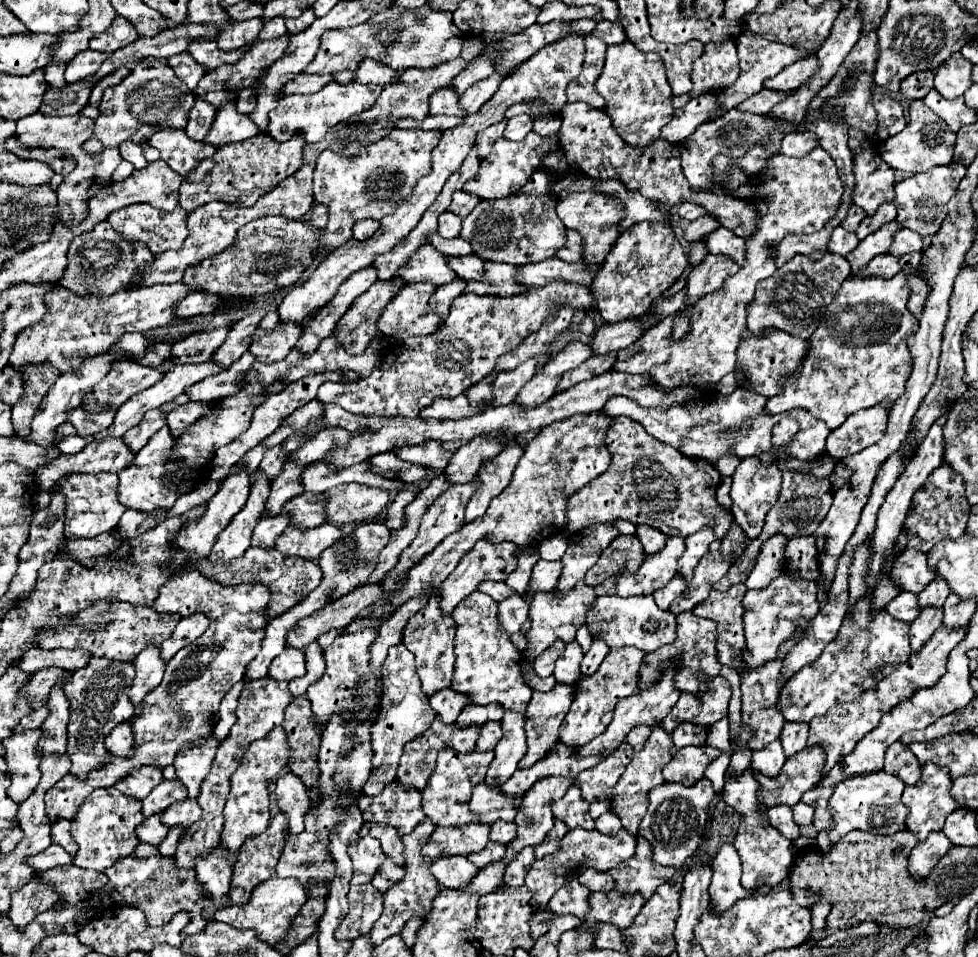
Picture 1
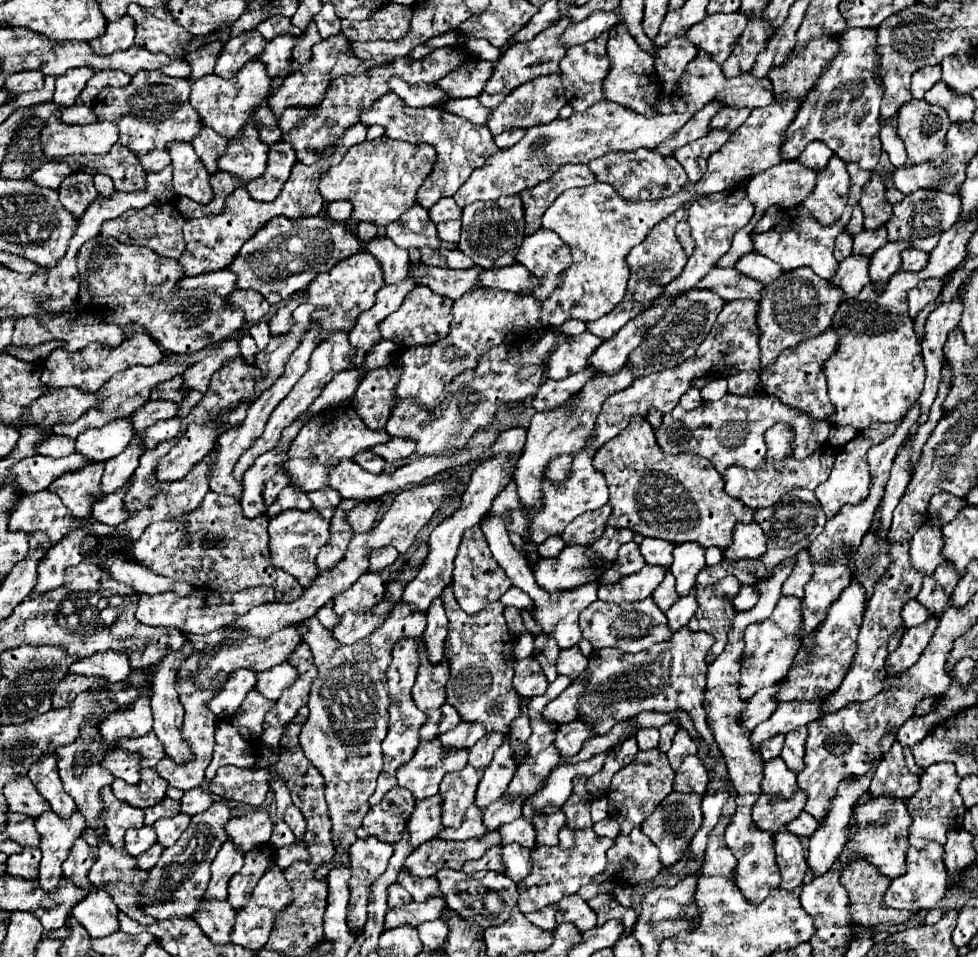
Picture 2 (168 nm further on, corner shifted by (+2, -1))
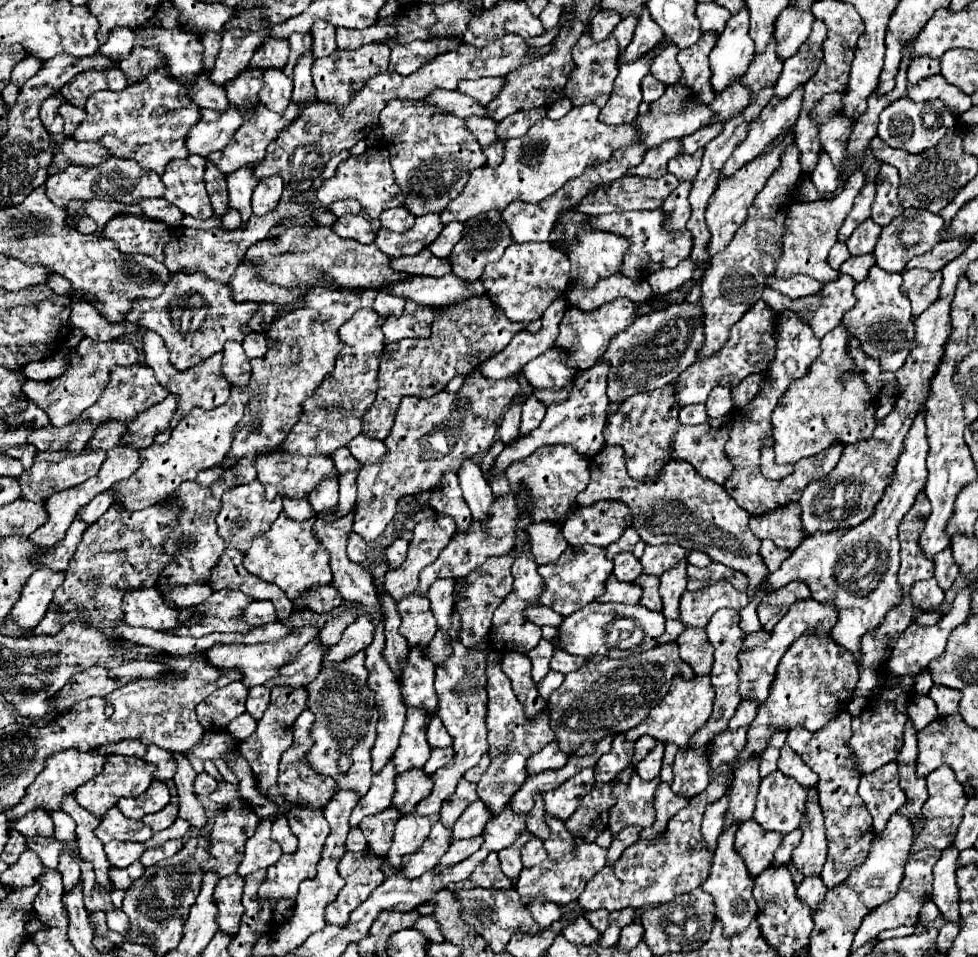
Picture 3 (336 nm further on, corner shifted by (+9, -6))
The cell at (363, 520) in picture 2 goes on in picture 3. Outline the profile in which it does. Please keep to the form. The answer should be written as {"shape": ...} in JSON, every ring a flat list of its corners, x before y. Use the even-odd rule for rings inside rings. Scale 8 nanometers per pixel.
{"shape":[[349,532,347,536,347,556,353,560,353,562,363,562,365,560,365,540,361,536,357,536,355,532]]}

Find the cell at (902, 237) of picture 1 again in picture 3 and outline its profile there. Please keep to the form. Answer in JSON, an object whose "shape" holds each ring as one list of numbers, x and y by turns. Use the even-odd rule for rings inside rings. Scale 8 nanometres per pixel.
{"shape":[[873,266,867,278,855,286,857,304,855,308,851,308,851,312,847,312,843,320,847,330,861,340,867,356,879,360,881,368,889,372,897,372,903,366,915,334,911,304,907,296,901,294,899,286,901,286,901,274,887,272,879,266]]}

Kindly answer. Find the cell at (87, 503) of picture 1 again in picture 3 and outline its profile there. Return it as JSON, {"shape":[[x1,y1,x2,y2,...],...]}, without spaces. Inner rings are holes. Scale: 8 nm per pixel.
{"shape":[[39,568,31,574,23,586,19,602,11,608,9,616,19,620,21,628,35,628,47,612,47,604,53,598,53,592,63,584,65,572,55,572,51,568]]}

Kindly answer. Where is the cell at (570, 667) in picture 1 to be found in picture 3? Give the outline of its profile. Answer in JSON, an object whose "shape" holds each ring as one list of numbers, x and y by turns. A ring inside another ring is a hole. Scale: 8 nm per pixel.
{"shape":[[555,650,553,658,551,658,551,670,561,672,561,674,575,672,581,664,583,664,581,656,573,656,573,654,565,652,565,650]]}

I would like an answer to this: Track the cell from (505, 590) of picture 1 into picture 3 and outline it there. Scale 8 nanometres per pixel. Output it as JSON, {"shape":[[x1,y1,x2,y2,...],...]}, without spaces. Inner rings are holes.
{"shape":[[529,604,525,610,523,610,525,618,531,620,533,624,537,626,543,626,543,624,549,624,549,626,559,626,563,622,563,616,557,614,555,610,551,610,549,606,543,606,543,604]]}

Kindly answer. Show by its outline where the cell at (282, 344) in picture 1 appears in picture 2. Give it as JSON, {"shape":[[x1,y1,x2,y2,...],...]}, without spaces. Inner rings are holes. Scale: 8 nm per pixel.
{"shape":[[244,335,244,337,240,339,240,351,242,351,242,355,244,355,244,361,252,365,252,363,254,363,254,359,256,359,258,349,256,349,254,339,250,339,250,335]]}

